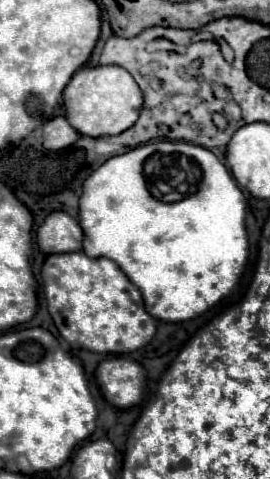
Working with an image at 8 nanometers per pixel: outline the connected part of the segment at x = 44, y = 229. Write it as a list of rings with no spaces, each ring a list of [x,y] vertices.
[[[53,211],[37,229],[37,245],[45,255],[81,251],[83,231],[71,215]]]

